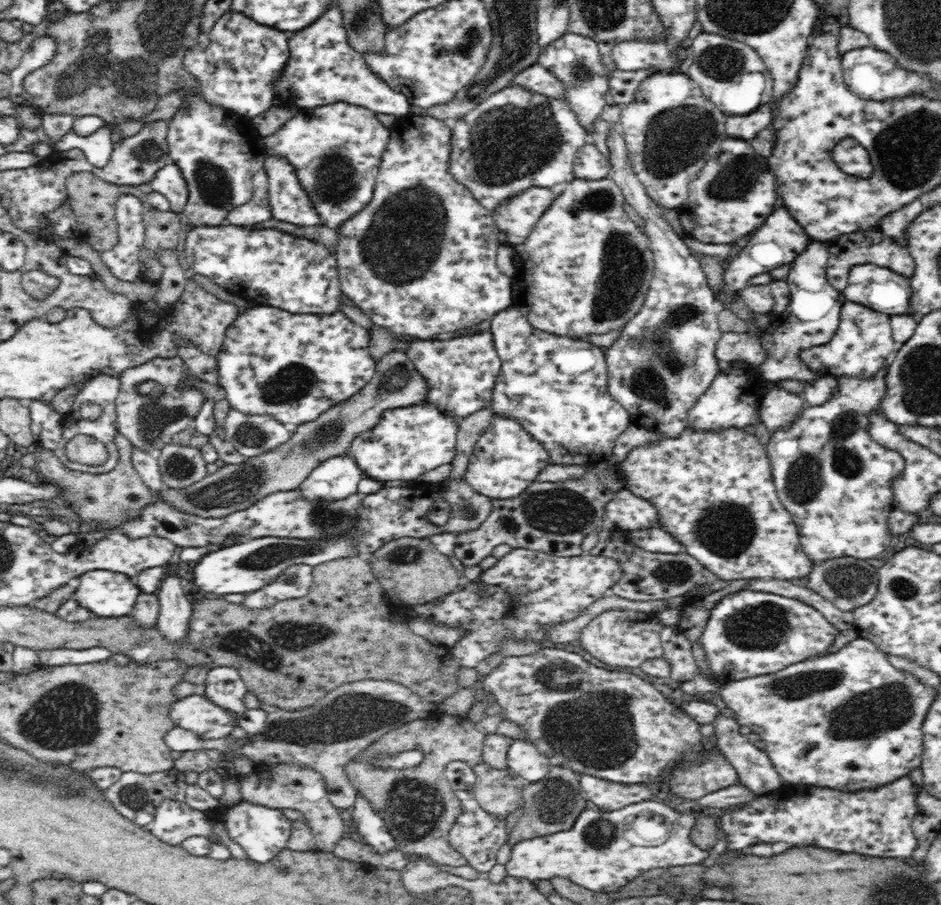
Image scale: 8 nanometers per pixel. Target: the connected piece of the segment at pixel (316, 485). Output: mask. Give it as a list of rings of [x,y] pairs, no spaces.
[[[350,454],[335,456],[319,464],[302,481],[300,497],[318,503],[341,501],[356,494],[358,482],[365,477]]]

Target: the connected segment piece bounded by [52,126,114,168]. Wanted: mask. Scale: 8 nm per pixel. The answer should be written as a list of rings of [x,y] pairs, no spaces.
[[[104,126],[88,136],[78,136],[70,130],[61,141],[58,141],[52,147],[54,150],[61,150],[61,152],[80,149],[85,153],[89,164],[96,168],[104,168],[110,162],[113,143],[110,127]]]

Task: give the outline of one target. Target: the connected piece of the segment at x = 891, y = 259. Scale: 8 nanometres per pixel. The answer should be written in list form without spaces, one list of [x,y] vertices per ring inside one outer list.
[[[878,230],[856,231],[838,236],[826,242],[826,249],[828,249],[827,279],[834,288],[840,291],[847,287],[846,278],[853,266],[873,264],[893,270],[902,276],[912,276],[915,271],[915,262],[909,249],[896,245],[891,238],[884,236],[882,231]]]

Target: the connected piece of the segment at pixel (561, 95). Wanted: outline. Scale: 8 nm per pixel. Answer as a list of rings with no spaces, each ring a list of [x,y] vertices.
[[[539,63],[526,68],[516,75],[509,85],[521,86],[522,88],[549,98],[564,100],[566,98],[566,87],[552,72],[544,69]]]

